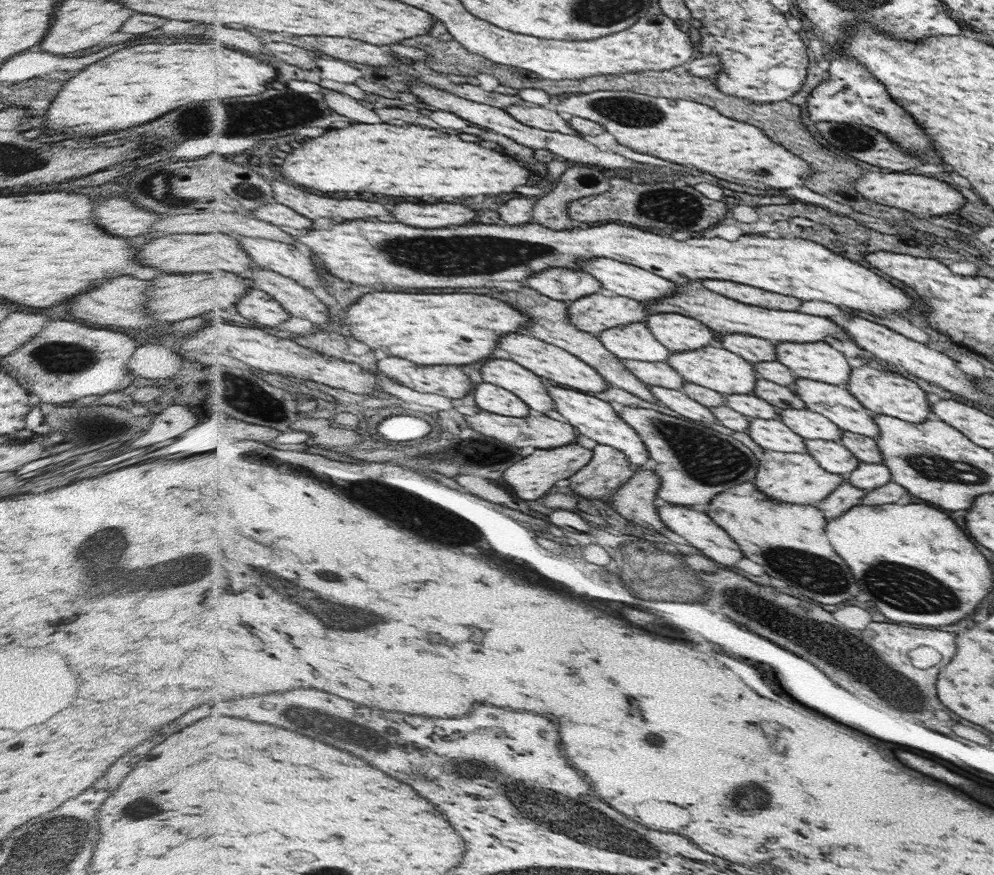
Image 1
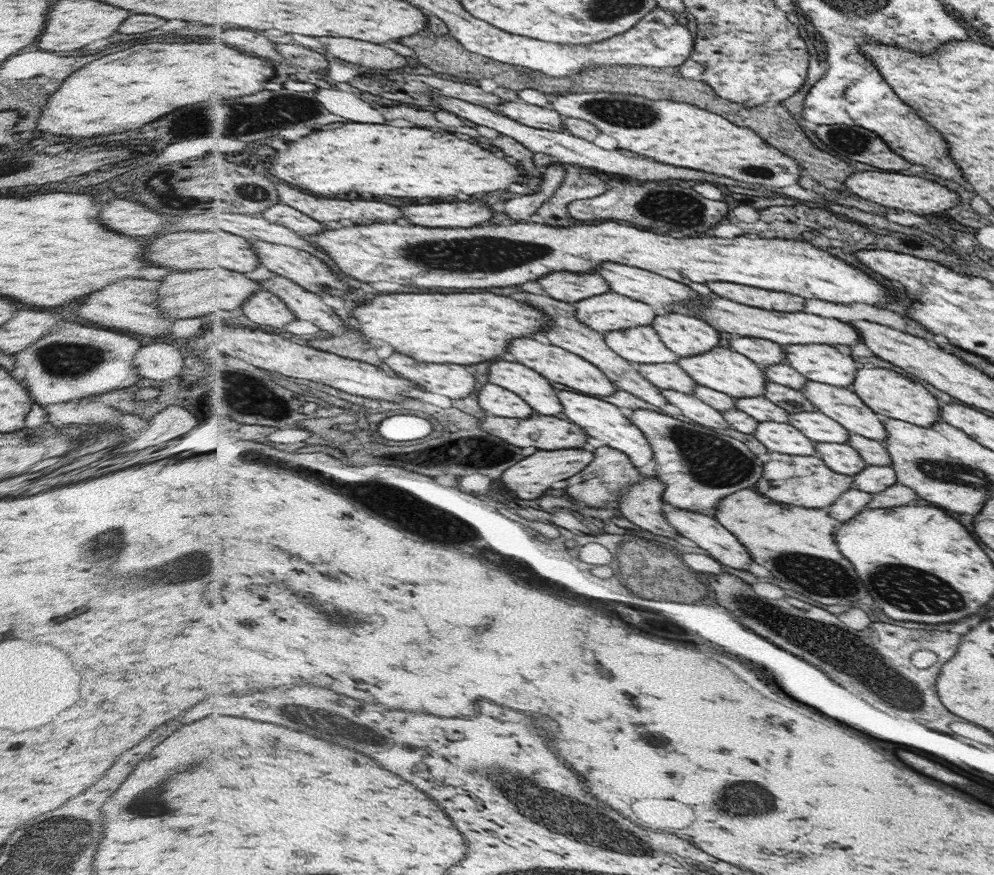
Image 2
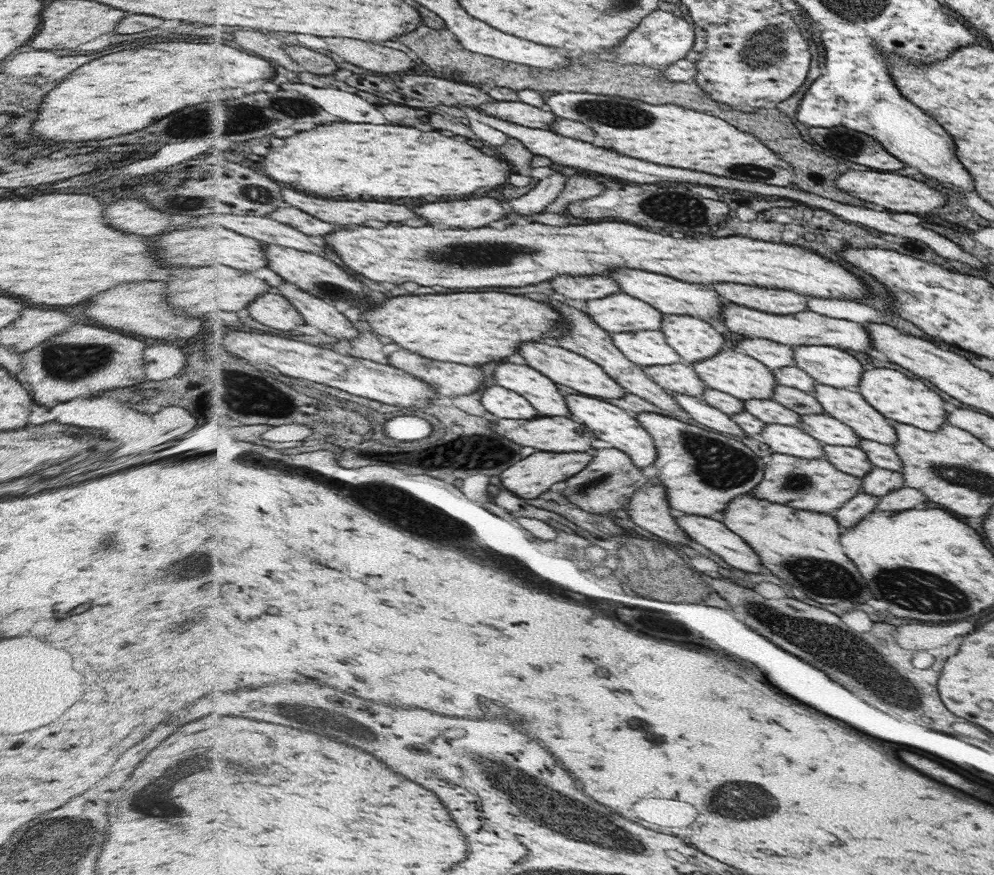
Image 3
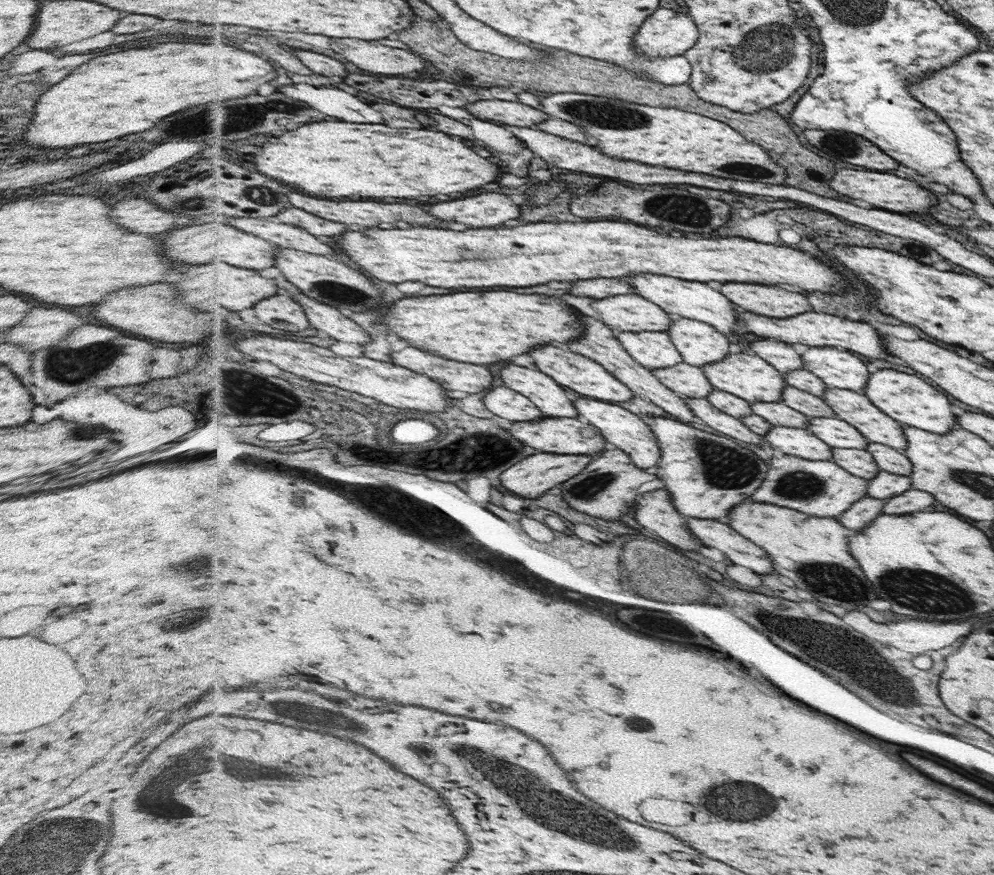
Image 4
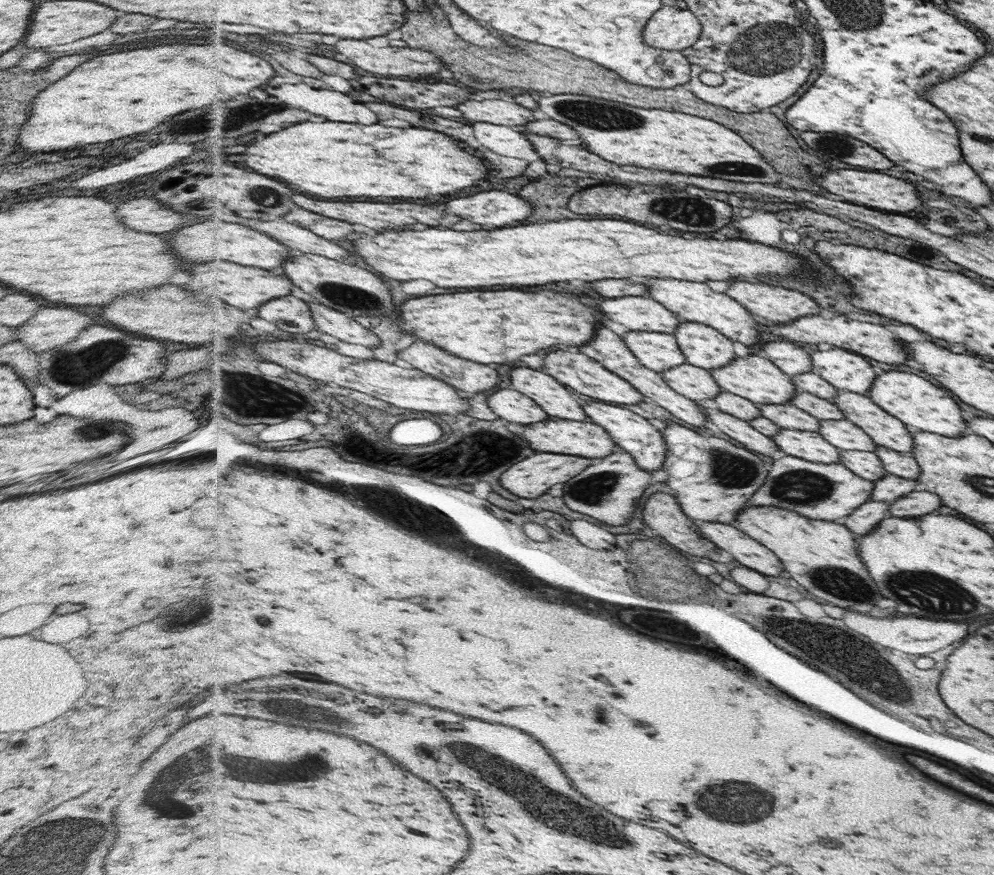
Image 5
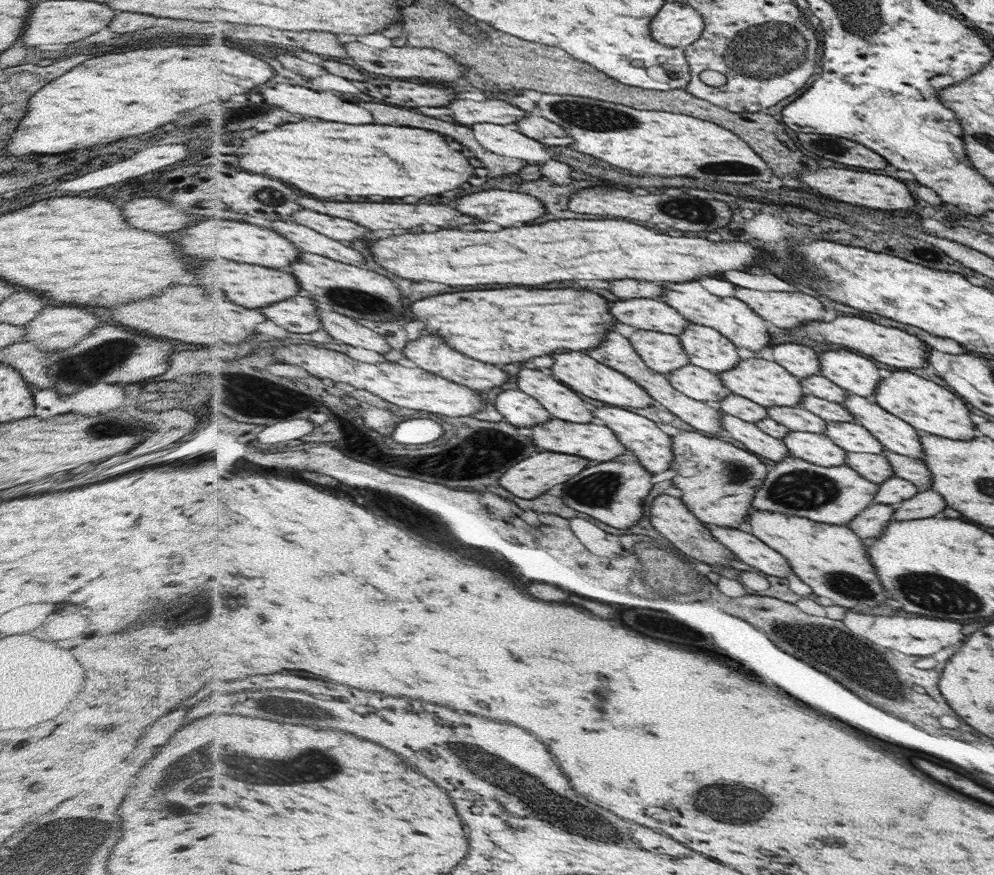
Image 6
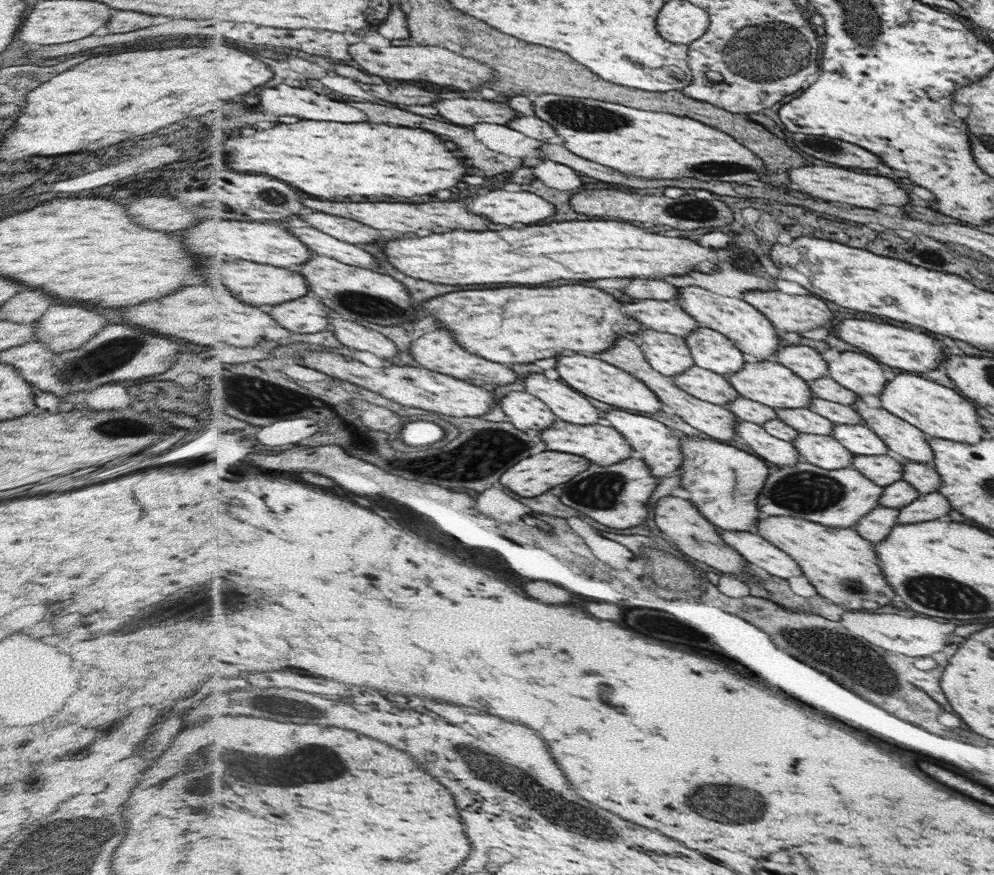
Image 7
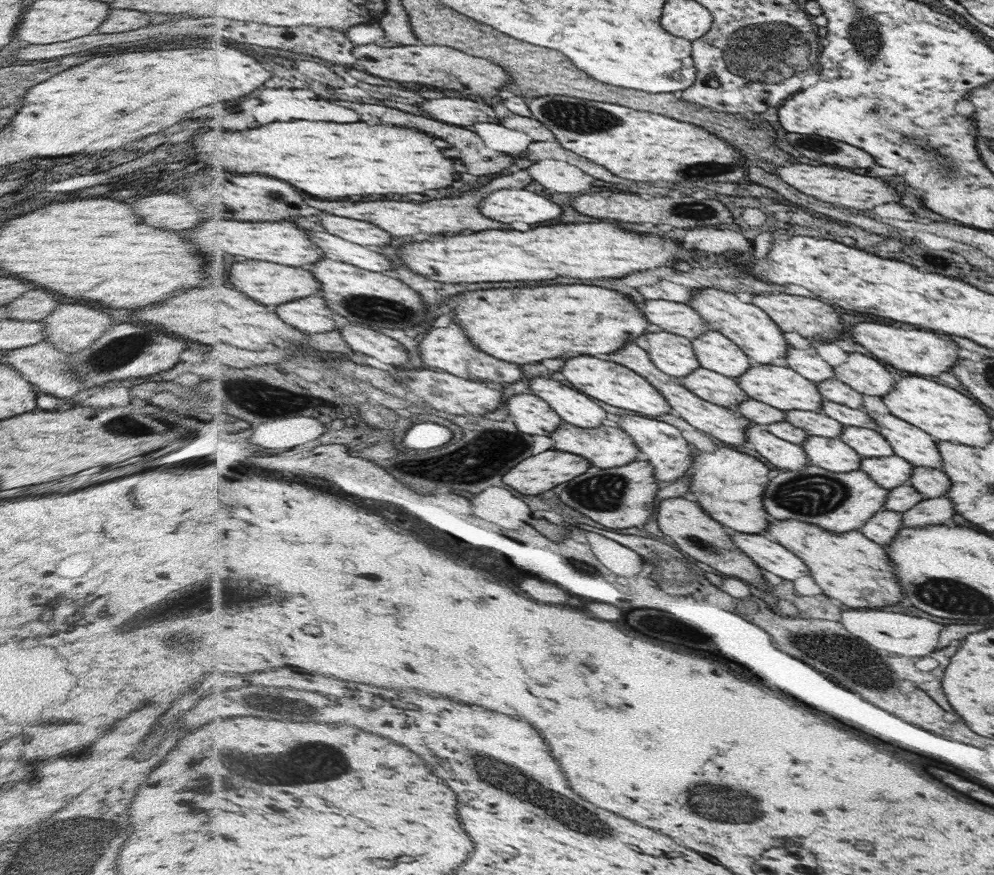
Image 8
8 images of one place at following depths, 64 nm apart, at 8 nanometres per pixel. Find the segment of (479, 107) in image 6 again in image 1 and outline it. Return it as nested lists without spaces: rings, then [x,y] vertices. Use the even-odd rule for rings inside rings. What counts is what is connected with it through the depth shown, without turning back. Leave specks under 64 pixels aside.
[[[524,104],[524,105],[510,105],[506,107],[506,112],[512,116],[512,118],[515,118],[518,120],[518,122],[521,122],[522,124],[525,124],[526,126],[530,126],[532,128],[537,128],[539,130],[546,130],[548,132],[556,132],[566,135],[578,135],[582,138],[584,138],[584,135],[580,135],[578,132],[575,132],[568,124],[564,118],[560,116],[560,113],[557,112],[556,108],[553,106],[540,106],[540,105],[531,105],[531,104]]]

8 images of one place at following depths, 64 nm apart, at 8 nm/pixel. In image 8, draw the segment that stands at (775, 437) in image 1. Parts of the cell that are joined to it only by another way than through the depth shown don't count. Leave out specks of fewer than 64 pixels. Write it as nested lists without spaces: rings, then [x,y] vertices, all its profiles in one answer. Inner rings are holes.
[[[808,436],[802,444],[810,464],[829,472],[846,473],[861,471],[863,456],[851,445],[837,438]]]

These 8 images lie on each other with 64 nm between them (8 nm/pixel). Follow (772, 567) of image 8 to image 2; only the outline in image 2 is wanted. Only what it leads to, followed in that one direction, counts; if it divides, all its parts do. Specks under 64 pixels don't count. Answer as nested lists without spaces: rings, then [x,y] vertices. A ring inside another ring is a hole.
[[[665,507],[666,517],[672,527],[695,542],[697,546],[708,551],[709,556],[724,566],[747,570],[752,564],[751,553],[732,536],[720,522],[710,516],[688,512],[688,510]]]

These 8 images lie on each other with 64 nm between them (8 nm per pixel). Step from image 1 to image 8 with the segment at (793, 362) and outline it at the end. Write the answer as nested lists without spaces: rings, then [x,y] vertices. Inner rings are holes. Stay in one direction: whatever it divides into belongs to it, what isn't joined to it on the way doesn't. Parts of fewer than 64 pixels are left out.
[[[848,354],[846,363],[836,366],[834,373],[836,379],[868,396],[886,396],[897,382],[884,364],[864,354]]]

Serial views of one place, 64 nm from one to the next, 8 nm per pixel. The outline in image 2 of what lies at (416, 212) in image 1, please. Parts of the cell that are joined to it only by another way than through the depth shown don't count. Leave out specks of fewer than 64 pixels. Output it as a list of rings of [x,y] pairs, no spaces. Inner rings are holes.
[[[442,202],[408,206],[406,218],[432,228],[472,228],[486,225],[492,218],[492,208],[482,202]]]

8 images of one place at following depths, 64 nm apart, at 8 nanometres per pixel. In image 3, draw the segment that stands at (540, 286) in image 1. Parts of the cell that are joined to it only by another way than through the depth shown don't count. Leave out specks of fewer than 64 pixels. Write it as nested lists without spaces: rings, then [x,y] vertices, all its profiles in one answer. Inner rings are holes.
[[[560,276],[550,282],[554,284],[553,288],[556,288],[558,294],[564,294],[566,298],[576,298],[576,300],[594,300],[594,298],[604,298],[608,294],[622,293],[620,285],[606,276],[588,276],[588,278]]]

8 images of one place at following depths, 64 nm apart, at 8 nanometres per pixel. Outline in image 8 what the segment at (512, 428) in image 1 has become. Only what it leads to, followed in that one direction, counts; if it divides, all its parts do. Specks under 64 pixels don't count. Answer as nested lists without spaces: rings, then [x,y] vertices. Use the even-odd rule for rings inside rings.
[[[564,422],[562,426],[558,426],[558,430],[550,438],[556,442],[554,444],[556,450],[586,456],[586,460],[592,460],[592,464],[600,466],[600,468],[626,466],[642,457],[640,449],[632,442],[632,437],[620,427],[600,425],[598,428],[576,428],[576,426]]]

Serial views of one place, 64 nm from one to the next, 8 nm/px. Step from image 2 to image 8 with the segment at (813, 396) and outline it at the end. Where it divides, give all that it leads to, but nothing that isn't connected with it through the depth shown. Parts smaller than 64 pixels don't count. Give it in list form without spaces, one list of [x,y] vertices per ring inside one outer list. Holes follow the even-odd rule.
[[[867,412],[878,423],[878,432],[890,441],[896,456],[911,461],[913,466],[942,470],[943,455],[939,451],[939,443],[931,433],[890,413]]]

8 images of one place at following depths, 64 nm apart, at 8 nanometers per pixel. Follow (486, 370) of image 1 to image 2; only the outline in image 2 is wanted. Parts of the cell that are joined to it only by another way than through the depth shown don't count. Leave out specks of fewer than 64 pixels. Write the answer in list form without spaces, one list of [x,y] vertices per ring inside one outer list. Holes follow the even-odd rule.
[[[504,360],[494,362],[489,367],[488,382],[515,392],[535,410],[535,414],[558,416],[563,412],[558,392],[554,392],[547,377],[528,365]]]

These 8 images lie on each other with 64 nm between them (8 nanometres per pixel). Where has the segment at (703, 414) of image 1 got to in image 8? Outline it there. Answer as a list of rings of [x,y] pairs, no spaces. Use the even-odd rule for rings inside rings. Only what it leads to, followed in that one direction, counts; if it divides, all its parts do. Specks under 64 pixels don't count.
[[[753,423],[746,428],[746,440],[777,470],[798,471],[810,465],[810,459],[802,446],[778,438],[758,424]]]

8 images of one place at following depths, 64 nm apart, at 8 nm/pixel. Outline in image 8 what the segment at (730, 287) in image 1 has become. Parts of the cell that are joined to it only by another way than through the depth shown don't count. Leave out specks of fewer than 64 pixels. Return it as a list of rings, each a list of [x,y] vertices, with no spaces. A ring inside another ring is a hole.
[[[761,293],[754,295],[751,302],[758,308],[764,309],[764,312],[769,313],[772,320],[775,320],[776,324],[783,329],[783,333],[796,333],[808,340],[818,338],[818,341],[824,342],[838,340],[842,334],[846,334],[846,326],[844,326],[844,332],[842,332],[840,314],[832,306],[820,302],[817,297]]]

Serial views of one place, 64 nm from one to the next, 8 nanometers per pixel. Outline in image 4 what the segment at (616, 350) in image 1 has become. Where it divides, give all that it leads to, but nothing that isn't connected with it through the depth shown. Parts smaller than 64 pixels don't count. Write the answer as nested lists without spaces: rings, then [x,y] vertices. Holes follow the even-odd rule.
[[[620,332],[618,340],[644,368],[668,368],[683,362],[683,355],[666,332]]]

